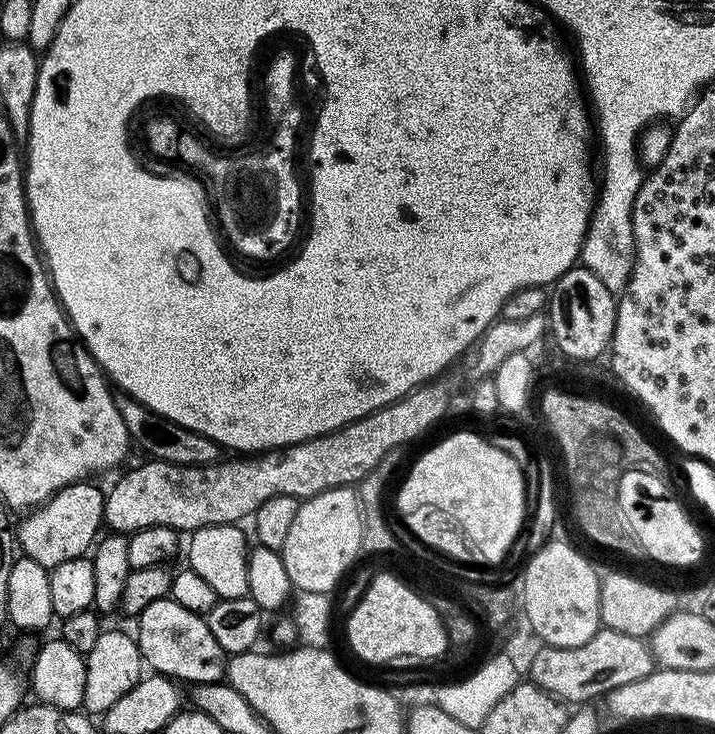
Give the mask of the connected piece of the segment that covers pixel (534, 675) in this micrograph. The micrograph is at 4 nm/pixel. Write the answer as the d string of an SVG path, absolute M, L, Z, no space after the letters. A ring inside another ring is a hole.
M601 627L599 632L582 646L549 648L544 646L534 658L528 676L531 683L545 688L557 700L572 706L592 702L595 696L607 697L608 693L623 684L638 682L654 670L652 651L639 636L622 634L618 630ZM584 700L584 701L583 701ZM572 703L572 704L571 704Z

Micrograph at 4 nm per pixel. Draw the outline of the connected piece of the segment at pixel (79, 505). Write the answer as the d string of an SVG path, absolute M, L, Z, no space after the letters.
M92 482L68 484L58 490L47 502L25 515L28 517L21 522L20 532L18 528L19 551L49 570L54 566L62 566L62 562L70 562L70 558L88 556L101 535L104 498L105 493L99 492Z

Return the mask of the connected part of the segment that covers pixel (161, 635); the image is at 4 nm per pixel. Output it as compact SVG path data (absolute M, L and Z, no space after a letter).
M165 598L146 606L142 614L135 617L134 635L140 656L153 673L169 677L185 685L218 684L225 679L229 657L218 646L205 617L178 606L171 598Z

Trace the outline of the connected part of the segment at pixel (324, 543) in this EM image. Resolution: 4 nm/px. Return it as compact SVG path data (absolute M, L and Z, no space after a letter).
M335 488L326 490L317 496L311 496L301 503L298 515L294 517L294 523L290 525L290 531L286 534L284 547L279 554L286 562L286 574L290 578L293 589L304 591L320 591L331 593L331 588L344 576L344 571L356 560L356 555L361 555L361 544L365 532L365 516L357 489Z

